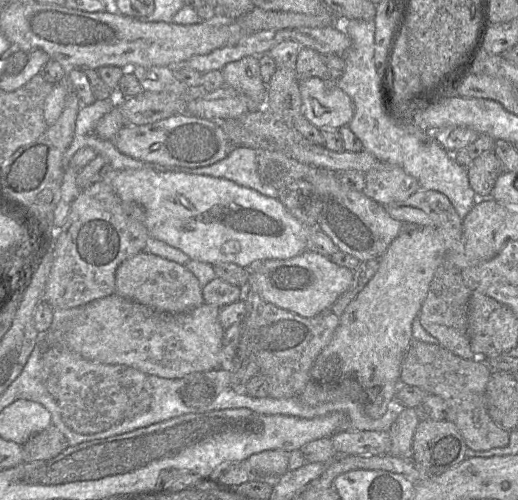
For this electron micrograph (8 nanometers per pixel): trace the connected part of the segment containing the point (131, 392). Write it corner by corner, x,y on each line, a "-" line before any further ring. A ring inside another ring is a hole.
51,346
44,352
44,371
48,371
47,390
59,406
63,421
78,433
104,431
151,405
151,395
145,388
147,374
130,366
93,362
63,346

